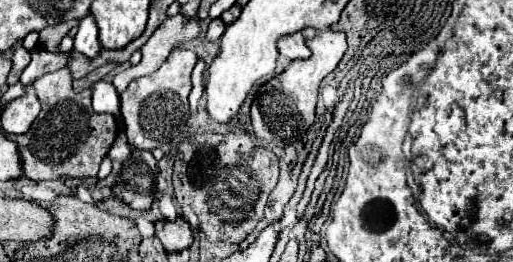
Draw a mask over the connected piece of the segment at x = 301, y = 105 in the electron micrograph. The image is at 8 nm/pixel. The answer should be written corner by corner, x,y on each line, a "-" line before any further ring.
325,31
313,39
307,41
307,47
311,49
309,59
291,61
291,65
277,77
269,79
265,85
259,87
255,101
251,105
251,125
257,139
263,143
273,143
279,147
289,145
289,141
301,139
303,131
315,121
315,105
319,97
319,85
321,81
333,73
341,61
341,57
347,51
345,33
333,33

